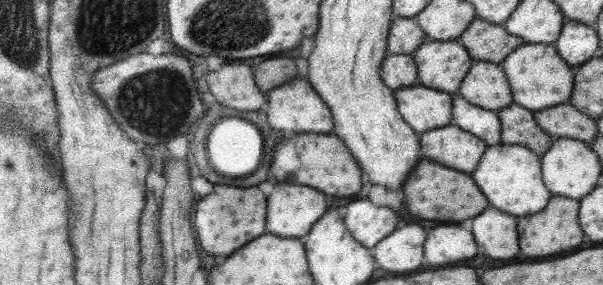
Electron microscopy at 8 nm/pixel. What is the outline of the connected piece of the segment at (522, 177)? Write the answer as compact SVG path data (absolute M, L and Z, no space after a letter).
M500 142L486 147L475 172L470 175L493 208L513 216L527 216L543 210L551 196L543 184L540 166L539 158L526 146Z

